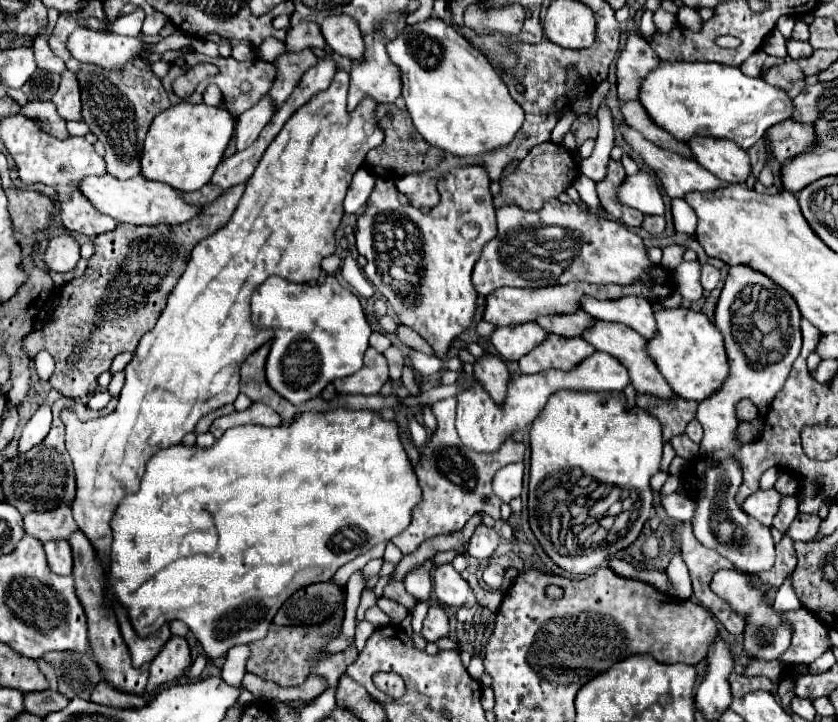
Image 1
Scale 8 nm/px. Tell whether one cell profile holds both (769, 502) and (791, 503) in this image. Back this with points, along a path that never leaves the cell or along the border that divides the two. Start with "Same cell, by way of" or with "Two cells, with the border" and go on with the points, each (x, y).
Two cells, with the border (772, 525), (772, 521), (774, 520), (776, 513), (779, 511), (782, 496)

